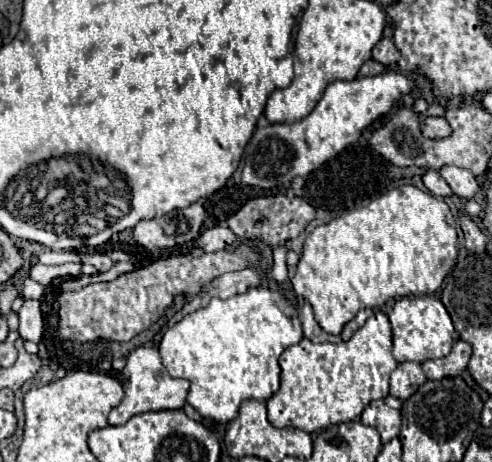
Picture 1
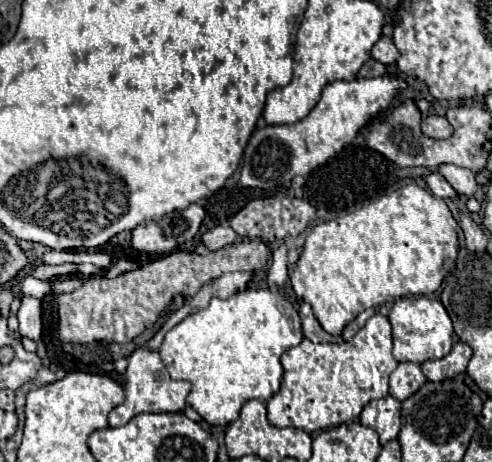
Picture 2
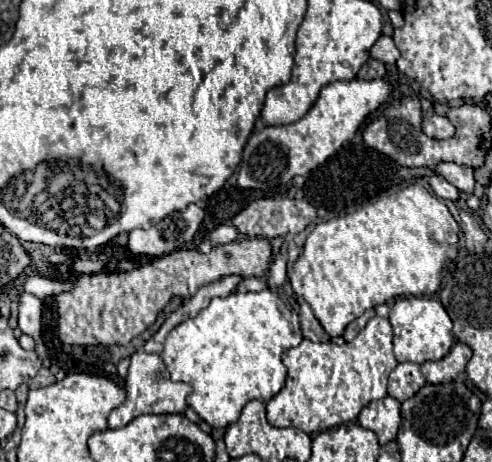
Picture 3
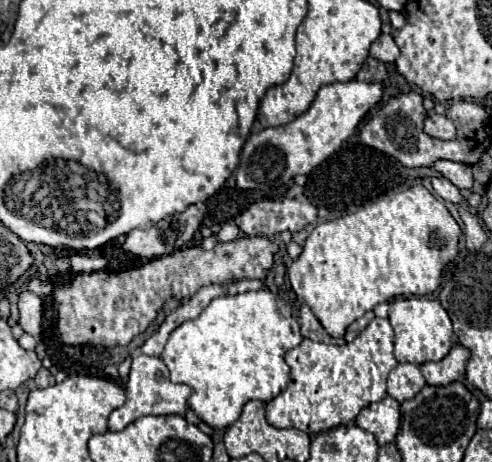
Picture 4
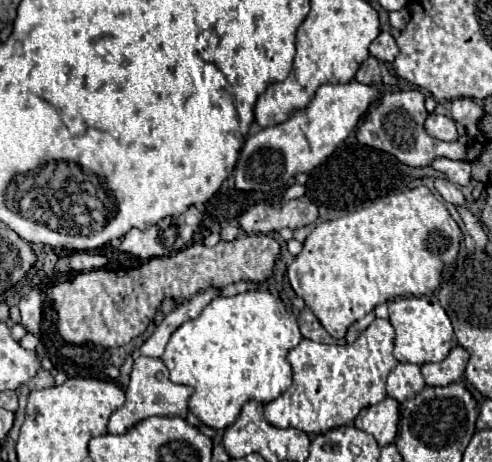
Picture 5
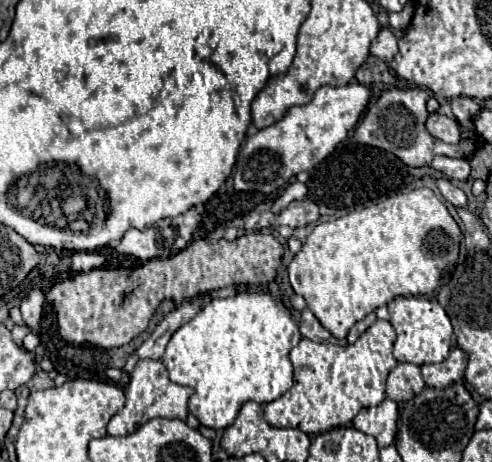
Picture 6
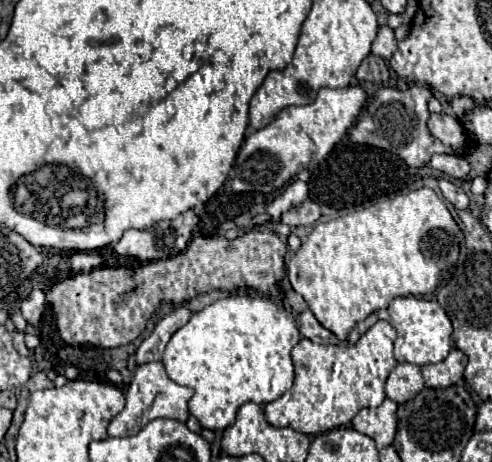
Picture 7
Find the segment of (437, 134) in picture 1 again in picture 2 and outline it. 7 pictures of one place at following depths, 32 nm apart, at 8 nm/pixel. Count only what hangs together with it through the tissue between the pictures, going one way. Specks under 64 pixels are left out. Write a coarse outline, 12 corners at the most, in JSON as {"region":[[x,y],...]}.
{"region":[[426,116],[422,132],[430,138],[450,138],[454,128],[444,116]]}

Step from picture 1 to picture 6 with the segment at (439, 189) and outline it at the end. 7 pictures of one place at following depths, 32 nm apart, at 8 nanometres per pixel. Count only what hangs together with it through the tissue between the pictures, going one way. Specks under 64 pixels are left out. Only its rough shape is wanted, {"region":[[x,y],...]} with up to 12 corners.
{"region":[[438,180],[442,196],[456,208],[466,208],[468,198],[454,182]]}

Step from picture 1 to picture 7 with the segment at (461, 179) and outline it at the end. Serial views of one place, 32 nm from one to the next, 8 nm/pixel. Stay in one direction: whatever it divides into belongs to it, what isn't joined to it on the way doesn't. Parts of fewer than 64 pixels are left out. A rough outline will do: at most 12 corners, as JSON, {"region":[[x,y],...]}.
{"region":[[436,154],[430,166],[464,178],[470,170],[464,156]]}

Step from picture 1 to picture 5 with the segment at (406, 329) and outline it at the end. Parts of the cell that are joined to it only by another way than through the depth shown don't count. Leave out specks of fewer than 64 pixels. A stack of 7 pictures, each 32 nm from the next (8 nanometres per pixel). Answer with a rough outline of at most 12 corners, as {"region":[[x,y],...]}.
{"region":[[438,300],[388,302],[398,362],[440,362],[452,324]]}

